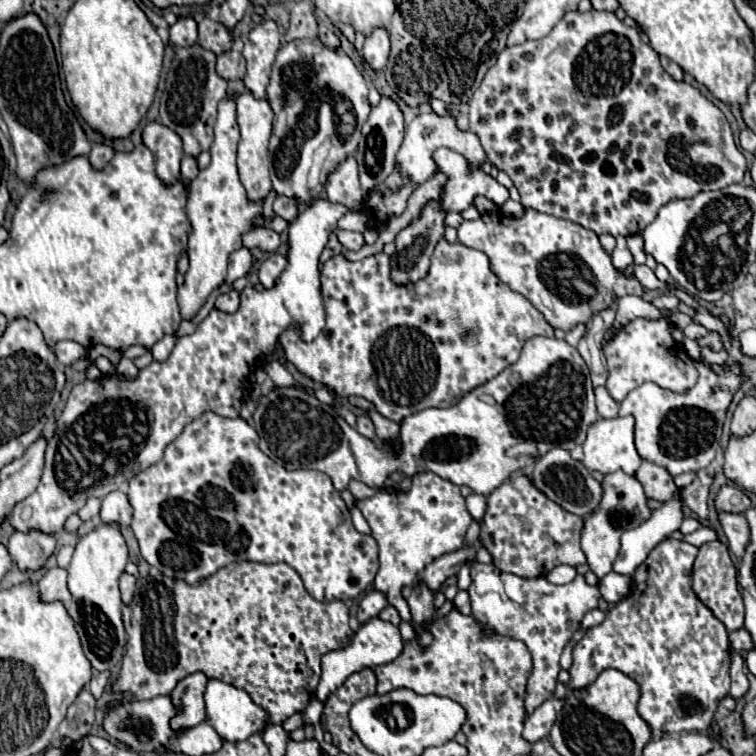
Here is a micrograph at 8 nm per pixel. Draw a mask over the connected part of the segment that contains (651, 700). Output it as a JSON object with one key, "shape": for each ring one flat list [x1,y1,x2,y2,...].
{"shape":[[667,538,657,548,651,550,647,560,635,570,633,580,635,586,627,598,617,602,605,616,605,620,589,628,585,636,577,642,573,650,573,666,571,666,571,680,569,688,587,688,593,684,597,674,605,668,617,668,619,672,627,674,641,686,639,698,639,714,641,718,653,728,665,734,679,734,679,732,707,732,717,704,723,696,729,694,729,638,727,630,705,604,693,592,693,560,697,558,699,548,685,544,681,540]]}

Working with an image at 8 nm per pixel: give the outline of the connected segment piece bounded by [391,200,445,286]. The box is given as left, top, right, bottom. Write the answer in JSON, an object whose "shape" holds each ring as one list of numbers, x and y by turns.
{"shape":[[431,200,421,218,417,222,413,222,409,228,401,230,395,238,395,244,397,244,397,252,391,256,391,280,397,284,397,286,407,286,407,284,413,284,421,278,427,276,427,270,429,270,429,258,437,246,437,242,443,238,443,232,445,232,445,224,443,224,443,218,445,218,445,212,439,208,437,200]]}

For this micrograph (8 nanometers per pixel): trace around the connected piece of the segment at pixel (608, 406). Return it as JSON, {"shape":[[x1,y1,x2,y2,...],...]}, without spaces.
{"shape":[[605,386,595,388,595,398,597,398,597,412,603,418,615,418,619,414,619,402,615,402]]}

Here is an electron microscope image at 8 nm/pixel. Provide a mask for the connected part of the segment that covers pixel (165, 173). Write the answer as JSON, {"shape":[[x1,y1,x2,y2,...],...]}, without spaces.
{"shape":[[149,122,143,128,143,142,157,156,157,176,167,184,175,182,179,176,179,164,183,158,181,136,159,122]]}

